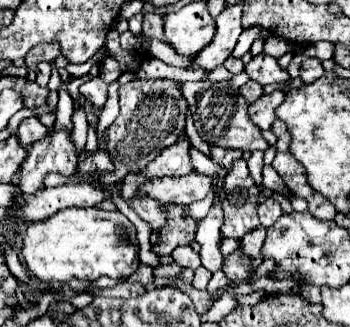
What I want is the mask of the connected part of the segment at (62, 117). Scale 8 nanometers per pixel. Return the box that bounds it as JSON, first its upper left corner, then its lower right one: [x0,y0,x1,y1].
[52,80,74,133]

